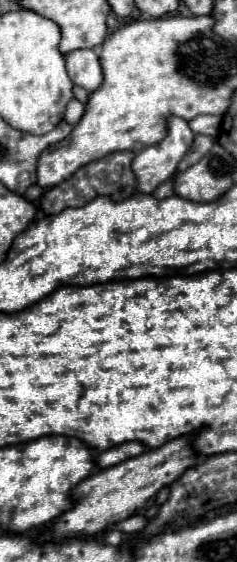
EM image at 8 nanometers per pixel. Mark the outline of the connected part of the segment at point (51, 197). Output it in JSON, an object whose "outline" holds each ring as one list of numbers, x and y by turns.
{"outline":[[119,151,119,153,111,153,99,161,93,161,89,165,81,167,67,181,55,185,51,191,47,191,41,197,41,203,39,203,41,211,47,215,57,215,65,207,73,207,75,203,83,205,87,199,99,197,99,195,109,195,113,201,121,201,121,199,129,197,135,191,135,175,131,171,131,159,133,159,131,151]]}

